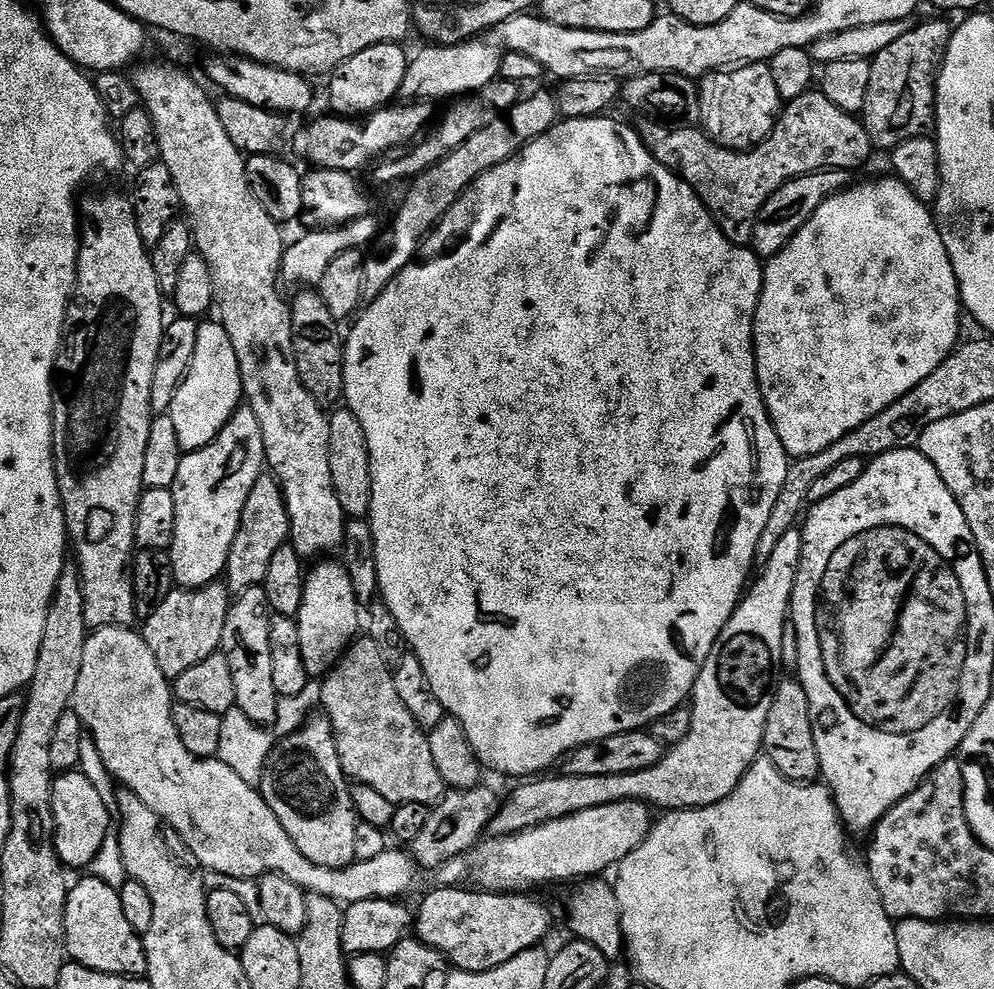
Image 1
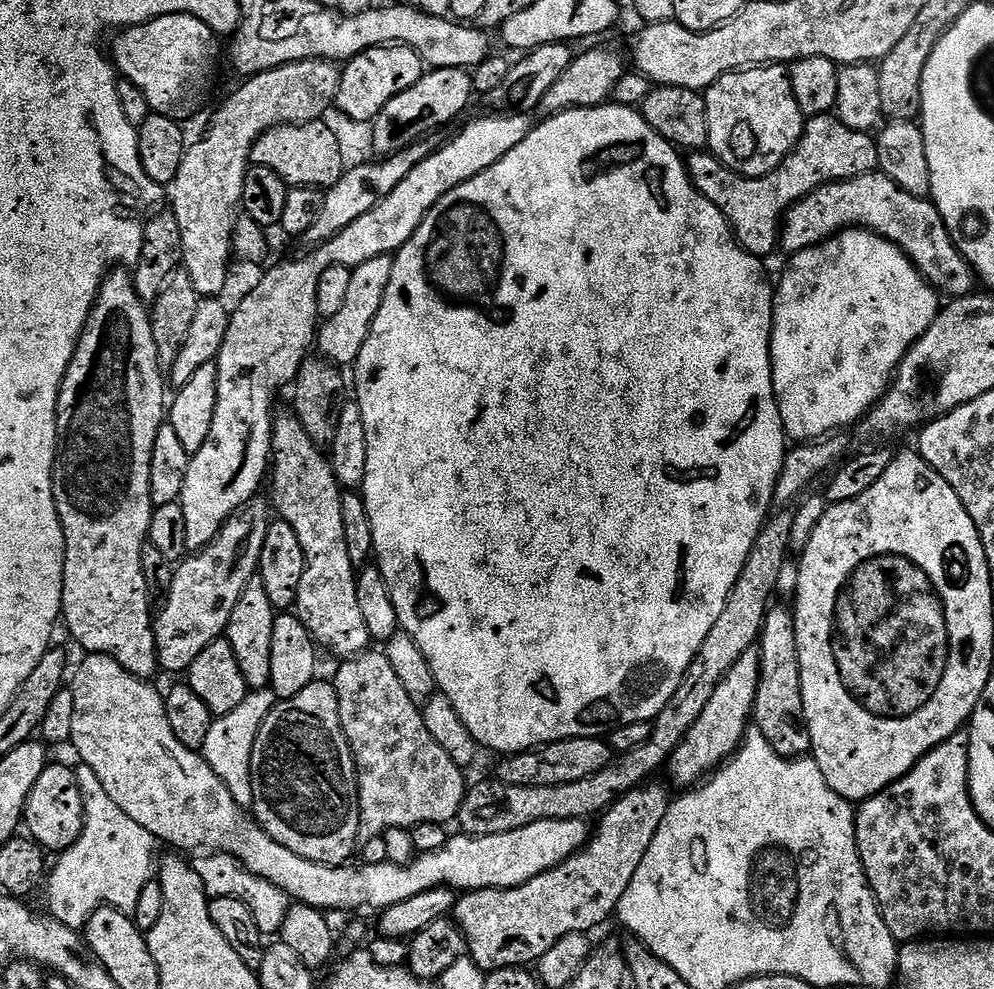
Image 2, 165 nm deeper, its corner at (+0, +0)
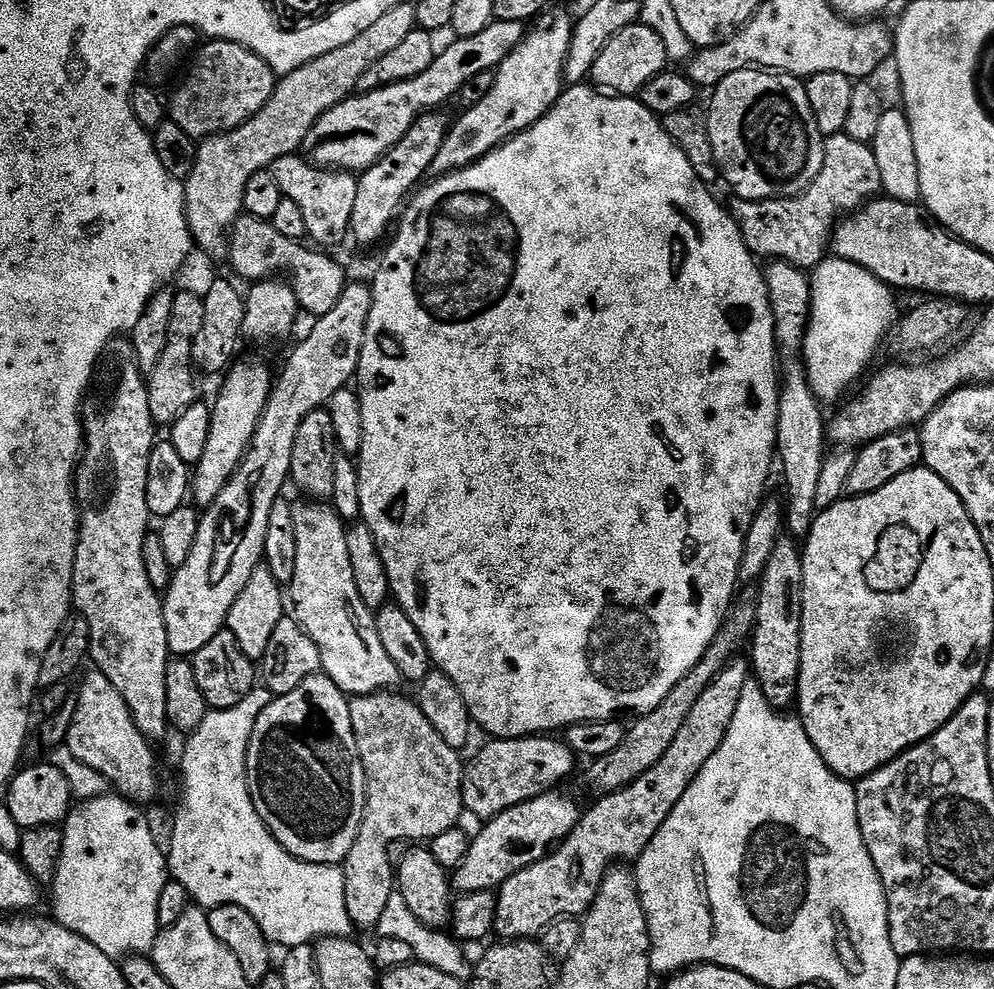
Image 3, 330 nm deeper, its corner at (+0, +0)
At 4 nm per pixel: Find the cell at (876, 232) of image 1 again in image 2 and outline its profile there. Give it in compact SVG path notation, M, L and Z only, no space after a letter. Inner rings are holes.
M846 228L838 235L822 241L818 246L810 246L806 250L795 253L789 260L792 261L789 262L780 285L778 283L775 285L772 297L772 381L778 410L782 414L785 437L792 442L807 442L839 433L847 424L852 424L855 420L856 423L863 421L869 410L884 397L902 358L906 358L914 342L918 342L918 338L922 338L922 334L930 330L934 318L940 312L942 300L936 289L912 265L912 259L901 248L867 228Z

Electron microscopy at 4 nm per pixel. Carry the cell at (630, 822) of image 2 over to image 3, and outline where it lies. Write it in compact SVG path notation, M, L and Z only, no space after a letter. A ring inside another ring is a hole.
M733 658L706 686L702 698L690 709L686 726L666 750L658 766L650 766L642 778L630 782L622 790L601 796L592 809L585 811L574 830L555 850L538 862L526 866L496 892L494 932L504 940L530 940L539 937L556 920L564 916L580 918L591 908L609 868L617 862L635 862L658 834L662 822L670 818L674 806L690 790L690 782L698 778L702 766L714 758L714 750L722 746L722 738L734 722L742 690L750 678L747 659Z

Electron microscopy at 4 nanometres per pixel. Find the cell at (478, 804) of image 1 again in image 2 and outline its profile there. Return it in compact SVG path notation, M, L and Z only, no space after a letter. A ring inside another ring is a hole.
M788 510L777 511L765 523L750 550L750 558L746 558L746 566L742 566L742 574L738 574L738 582L734 582L734 590L730 590L730 598L726 598L726 610L722 610L718 622L710 626L710 634L706 634L706 642L702 642L702 650L698 650L694 662L690 662L678 690L674 690L674 698L662 706L652 724L650 738L646 738L642 746L634 746L634 750L613 755L610 763L602 766L598 774L590 774L590 778L582 778L582 782L566 782L562 786L514 786L504 784L499 778L492 778L473 788L471 785L465 791L460 807L459 831L465 836L493 836L506 834L510 830L522 830L522 826L543 820L596 818L607 812L621 796L651 781L655 777L652 775L667 765L694 722L702 716L706 702L710 702L711 695L718 690L730 666L746 650L757 647L764 619L776 596L778 573L790 559L793 530L794 518Z

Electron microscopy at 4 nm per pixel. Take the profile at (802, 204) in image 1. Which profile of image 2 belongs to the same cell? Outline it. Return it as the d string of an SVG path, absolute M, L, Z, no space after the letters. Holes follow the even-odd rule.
M879 170L849 180L836 180L833 184L824 184L818 190L806 194L806 198L802 198L786 210L784 219L780 221L778 244L781 249L785 248L788 254L795 254L810 246L818 246L822 241L838 235L846 228L867 228L894 242L894 246L901 248L912 259L912 265L928 279L937 293L945 297L970 296L977 291L977 274L970 261L961 254L958 246L953 242L950 230L946 230L946 222L942 222L942 214L938 214L931 199L906 194L906 190L898 186L898 182L894 182Z

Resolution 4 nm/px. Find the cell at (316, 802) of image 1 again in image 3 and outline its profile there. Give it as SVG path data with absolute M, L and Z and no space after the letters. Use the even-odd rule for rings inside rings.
M317 674L306 678L298 690L290 690L290 694L278 696L272 699L270 706L258 714L254 722L254 734L250 738L248 747L248 789L250 798L254 802L254 810L262 818L262 822L274 834L274 838L283 848L294 858L298 858L307 864L334 864L343 865L344 860L350 854L350 846L354 846L354 838L358 838L360 823L364 817L364 803L368 795L366 794L366 778L364 777L364 767L362 758L358 754L358 742L354 738L354 726L350 722L349 697L332 681L323 674Z

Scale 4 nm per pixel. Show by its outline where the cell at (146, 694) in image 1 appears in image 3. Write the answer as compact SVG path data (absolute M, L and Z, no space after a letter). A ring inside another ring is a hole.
M92 670L81 682L76 696L77 709L66 741L72 757L90 766L90 770L94 770L105 781L109 780L119 795L133 802L154 799L156 756L152 753L153 745L134 724L134 718L122 694L118 694L118 690L110 686L110 678L106 678L98 670Z

